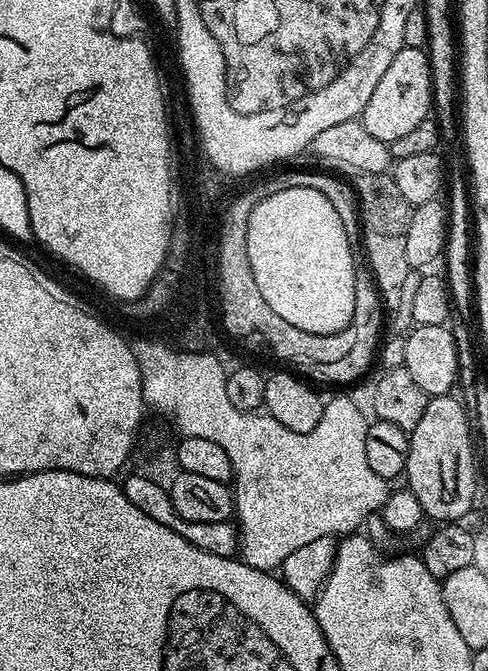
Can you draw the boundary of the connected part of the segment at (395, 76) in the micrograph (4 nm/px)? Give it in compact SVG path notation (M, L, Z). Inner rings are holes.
M403 47L400 53L390 62L386 74L374 86L374 94L370 94L370 102L366 102L362 113L362 122L366 130L378 138L378 142L392 145L394 138L402 138L418 126L418 122L429 119L434 108L434 81L430 56L424 48Z

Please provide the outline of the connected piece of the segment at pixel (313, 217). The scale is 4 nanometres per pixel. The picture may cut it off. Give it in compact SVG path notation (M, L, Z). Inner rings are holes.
M278 190L262 198L250 214L246 250L250 270L258 282L258 291L278 318L286 318L290 326L298 326L298 330L306 330L310 334L334 334L350 322L354 314L358 260L351 256L350 248L344 244L344 228L340 228L340 220L336 220L336 212L328 208L328 200L324 200L324 196L316 196L316 192Z

